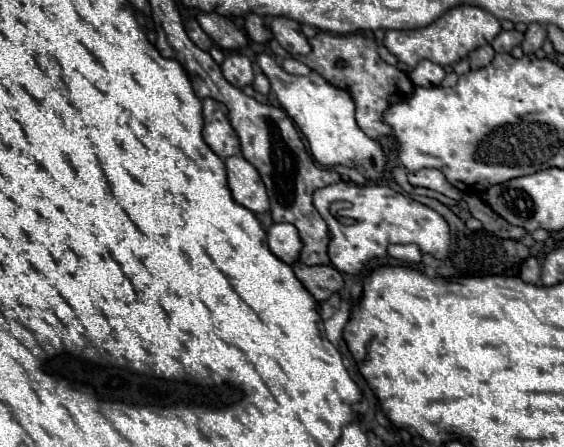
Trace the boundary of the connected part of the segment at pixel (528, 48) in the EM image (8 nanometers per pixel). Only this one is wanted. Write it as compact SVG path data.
M530 24L528 30L524 32L524 40L522 40L522 50L524 54L534 54L538 48L542 48L546 40L546 30L540 24Z

